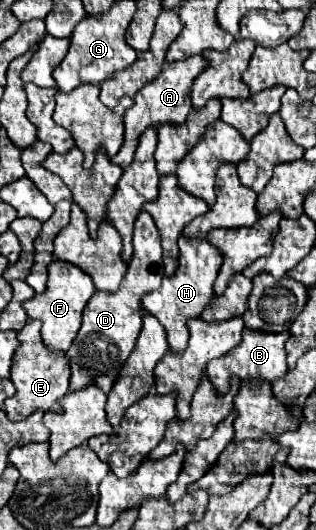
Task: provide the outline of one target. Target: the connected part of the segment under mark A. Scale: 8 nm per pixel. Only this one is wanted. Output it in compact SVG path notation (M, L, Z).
M201 55L187 57L187 61L175 61L175 65L165 65L163 71L159 73L159 77L155 77L155 81L151 81L151 85L145 85L143 89L139 89L139 93L135 93L133 105L125 111L125 143L123 143L121 151L111 159L113 163L121 165L123 169L127 169L131 165L133 153L139 143L139 135L147 127L159 127L163 123L183 123L187 119L189 111L193 109L191 85L205 67L207 67L207 59Z

